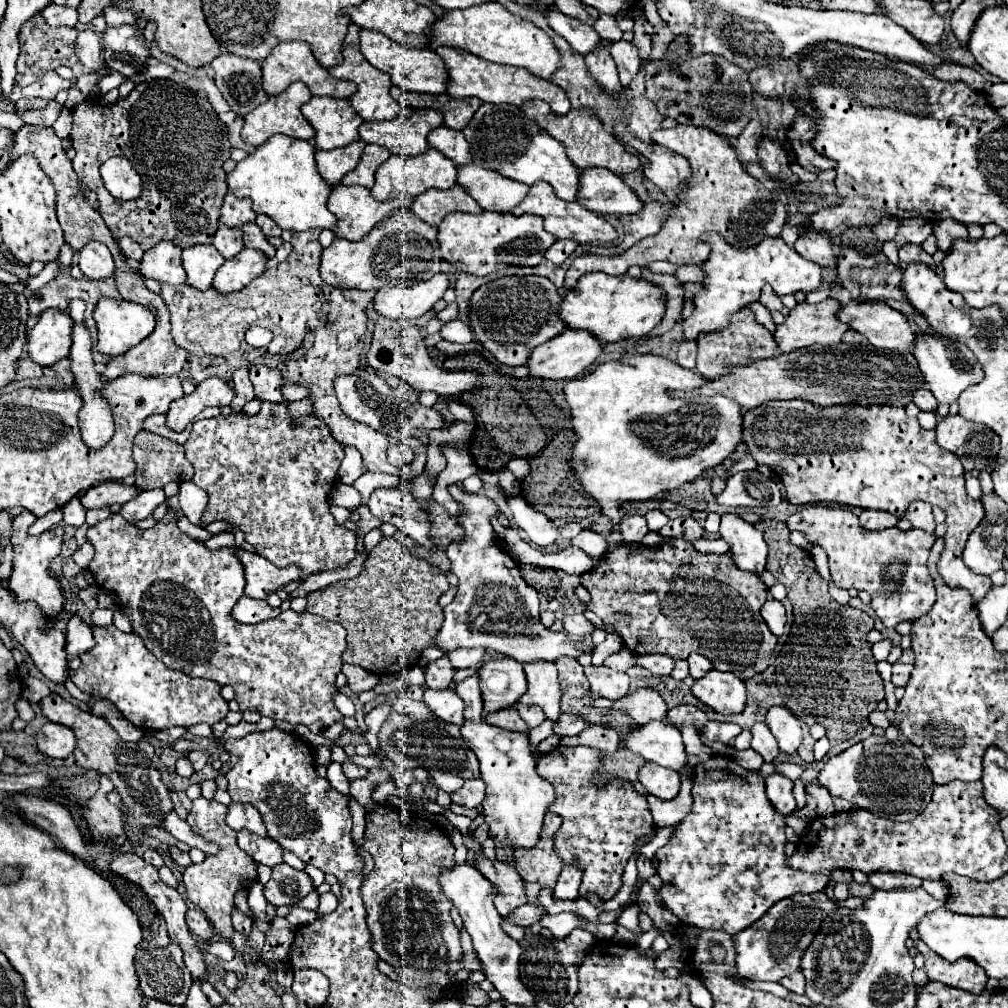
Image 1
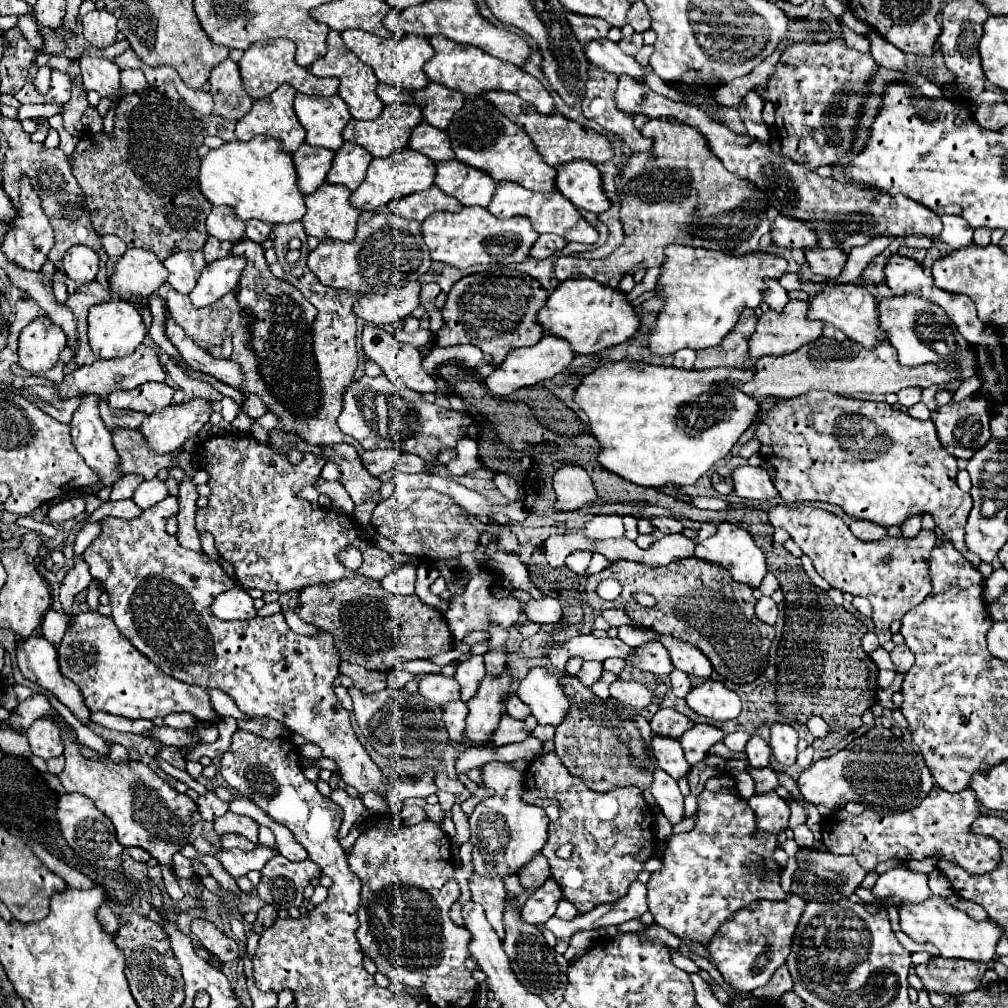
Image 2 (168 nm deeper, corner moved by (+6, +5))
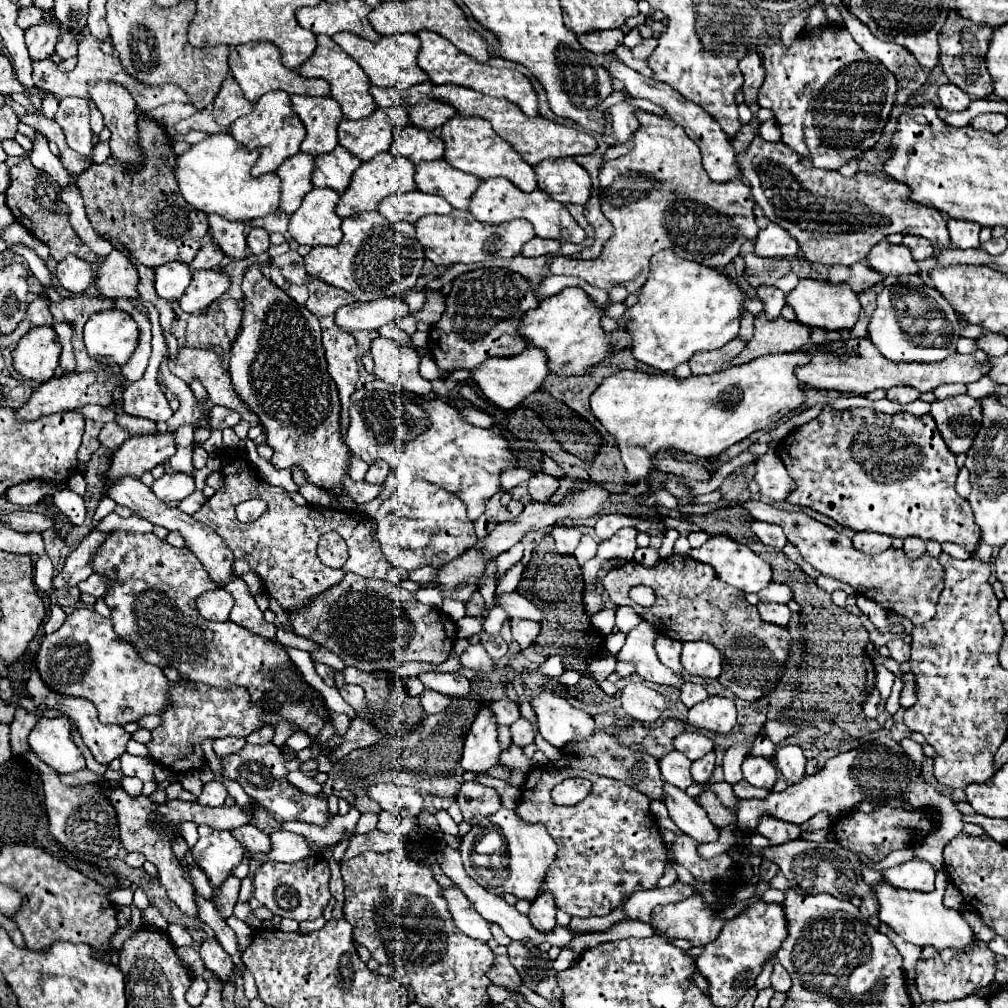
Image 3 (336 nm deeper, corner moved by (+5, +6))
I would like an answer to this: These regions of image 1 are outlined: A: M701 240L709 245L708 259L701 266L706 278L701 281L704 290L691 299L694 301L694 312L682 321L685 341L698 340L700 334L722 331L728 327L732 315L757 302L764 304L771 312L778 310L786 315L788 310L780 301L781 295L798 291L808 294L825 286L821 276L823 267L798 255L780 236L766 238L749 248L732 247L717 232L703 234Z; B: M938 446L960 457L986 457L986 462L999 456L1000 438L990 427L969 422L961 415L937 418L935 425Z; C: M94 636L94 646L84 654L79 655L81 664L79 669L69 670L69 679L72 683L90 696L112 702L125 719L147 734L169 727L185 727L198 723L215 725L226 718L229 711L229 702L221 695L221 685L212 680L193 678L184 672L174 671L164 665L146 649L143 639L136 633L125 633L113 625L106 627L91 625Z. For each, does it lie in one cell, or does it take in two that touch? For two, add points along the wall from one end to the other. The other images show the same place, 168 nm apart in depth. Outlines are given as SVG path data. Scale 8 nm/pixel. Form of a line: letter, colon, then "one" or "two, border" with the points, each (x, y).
A: two, border (779, 296), (767, 284), (760, 290), (759, 301)
B: one
C: one

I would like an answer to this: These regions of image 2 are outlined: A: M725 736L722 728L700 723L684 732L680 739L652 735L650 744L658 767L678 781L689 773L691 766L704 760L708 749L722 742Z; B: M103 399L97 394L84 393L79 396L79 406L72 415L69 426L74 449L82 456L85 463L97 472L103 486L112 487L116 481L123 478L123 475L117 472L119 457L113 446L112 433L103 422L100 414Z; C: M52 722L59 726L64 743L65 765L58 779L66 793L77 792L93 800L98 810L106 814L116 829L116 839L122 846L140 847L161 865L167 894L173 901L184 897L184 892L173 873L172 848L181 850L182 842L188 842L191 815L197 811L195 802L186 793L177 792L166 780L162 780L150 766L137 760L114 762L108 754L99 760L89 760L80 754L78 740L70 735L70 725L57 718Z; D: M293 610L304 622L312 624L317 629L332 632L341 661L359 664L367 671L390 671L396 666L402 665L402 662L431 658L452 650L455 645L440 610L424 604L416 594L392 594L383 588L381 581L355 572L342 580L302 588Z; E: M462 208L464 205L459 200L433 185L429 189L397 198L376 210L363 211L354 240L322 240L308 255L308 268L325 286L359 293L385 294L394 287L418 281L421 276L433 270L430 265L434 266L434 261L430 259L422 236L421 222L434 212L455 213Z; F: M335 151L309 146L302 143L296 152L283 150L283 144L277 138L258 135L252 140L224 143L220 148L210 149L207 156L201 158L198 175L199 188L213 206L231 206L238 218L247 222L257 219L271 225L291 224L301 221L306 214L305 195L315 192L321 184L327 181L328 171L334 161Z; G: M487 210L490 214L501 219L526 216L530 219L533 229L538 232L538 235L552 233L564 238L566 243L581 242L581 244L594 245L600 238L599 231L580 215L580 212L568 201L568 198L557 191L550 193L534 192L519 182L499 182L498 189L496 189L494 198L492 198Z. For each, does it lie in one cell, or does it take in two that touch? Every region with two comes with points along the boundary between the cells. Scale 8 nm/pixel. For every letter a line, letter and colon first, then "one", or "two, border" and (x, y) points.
A: two, border (679, 739), (684, 757), (690, 767)
B: one
C: one
D: one
E: two, border (389, 205), (390, 209), (401, 217), (416, 219), (420, 222)
F: two, border (292, 153), (291, 158), (297, 172), (297, 184), (304, 195)
G: one

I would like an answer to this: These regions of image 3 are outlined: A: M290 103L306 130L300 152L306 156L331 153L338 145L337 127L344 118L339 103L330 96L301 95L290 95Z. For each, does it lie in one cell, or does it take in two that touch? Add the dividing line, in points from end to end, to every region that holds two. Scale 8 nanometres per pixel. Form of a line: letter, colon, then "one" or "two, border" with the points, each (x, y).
A: one

